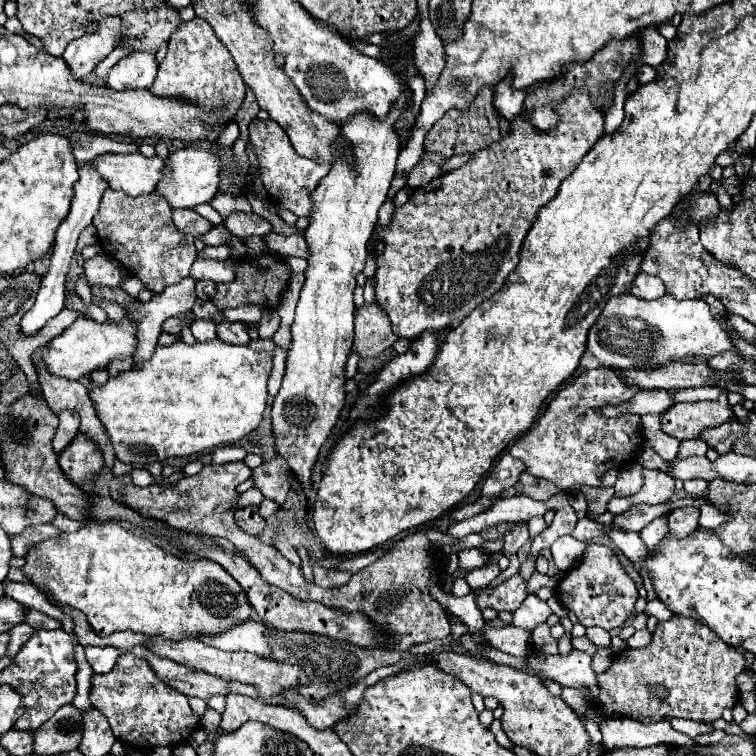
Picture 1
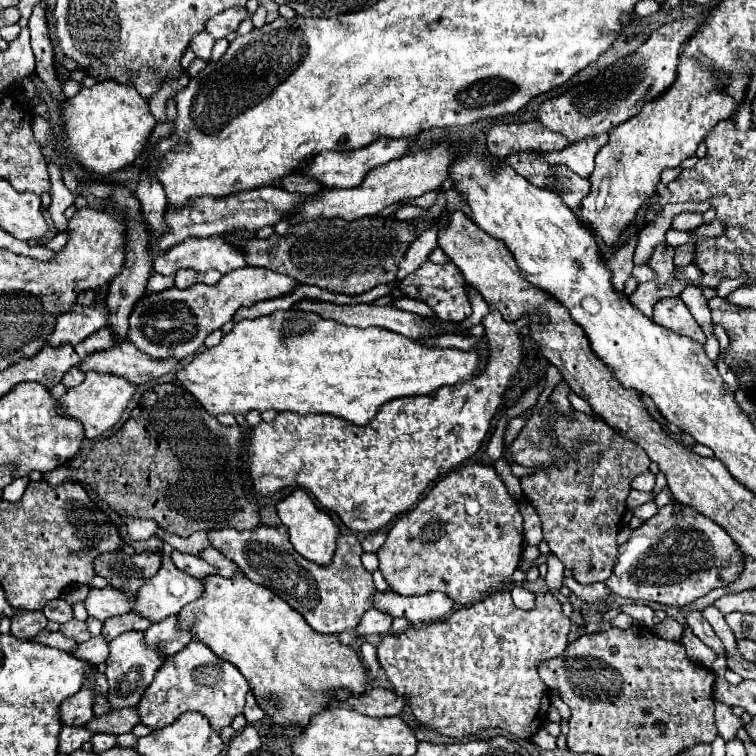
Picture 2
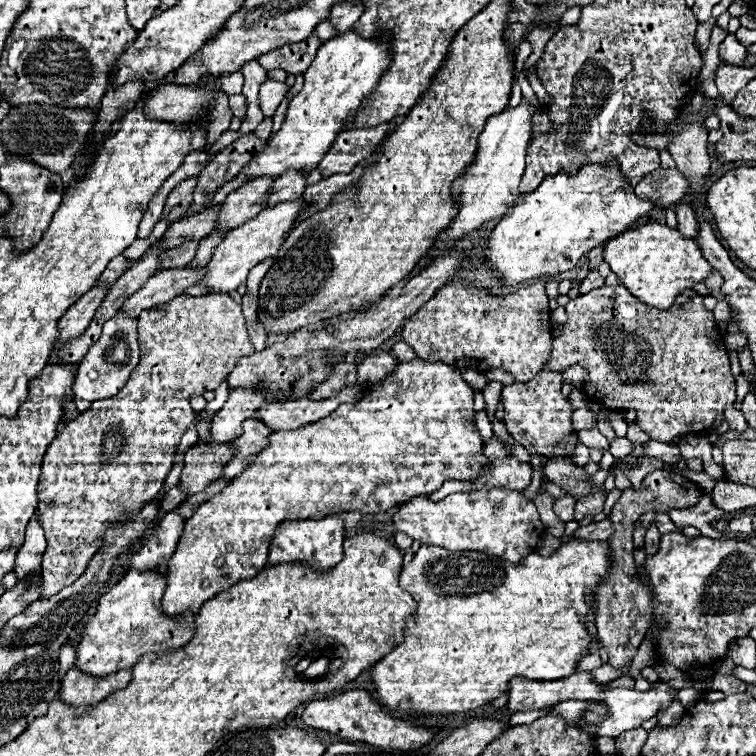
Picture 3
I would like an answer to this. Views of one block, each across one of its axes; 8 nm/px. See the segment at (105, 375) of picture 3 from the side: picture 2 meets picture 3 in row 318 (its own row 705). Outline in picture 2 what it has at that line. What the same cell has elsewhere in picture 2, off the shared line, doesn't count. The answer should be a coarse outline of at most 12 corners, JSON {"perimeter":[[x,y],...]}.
{"perimeter":[[142,632],[114,638],[108,704],[132,708],[164,662]]}

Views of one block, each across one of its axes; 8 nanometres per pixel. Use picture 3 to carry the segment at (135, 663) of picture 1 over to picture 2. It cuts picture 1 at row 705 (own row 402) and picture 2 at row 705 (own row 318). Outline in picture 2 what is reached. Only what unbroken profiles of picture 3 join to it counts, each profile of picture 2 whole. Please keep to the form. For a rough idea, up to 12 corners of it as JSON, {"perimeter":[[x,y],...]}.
{"perimeter":[[192,640],[138,704],[158,730],[200,712],[214,730],[244,710],[248,682]]}

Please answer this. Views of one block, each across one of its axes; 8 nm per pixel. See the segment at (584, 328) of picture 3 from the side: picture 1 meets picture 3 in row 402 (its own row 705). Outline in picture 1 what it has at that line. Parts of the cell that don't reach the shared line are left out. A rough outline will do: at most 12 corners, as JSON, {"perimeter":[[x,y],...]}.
{"perimeter":[[698,620],[598,676],[606,716],[710,724],[738,702],[744,656]]}

